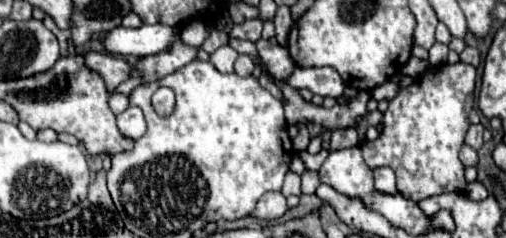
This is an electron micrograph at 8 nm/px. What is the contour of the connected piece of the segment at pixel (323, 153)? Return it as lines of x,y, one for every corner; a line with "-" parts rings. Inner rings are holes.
321,149
317,155
309,155
307,151
301,151
301,153
297,153
297,155
301,155
301,159
305,161
305,167
309,169
309,171
319,171
319,167
321,167
321,163
325,161
325,157
327,157
327,149

